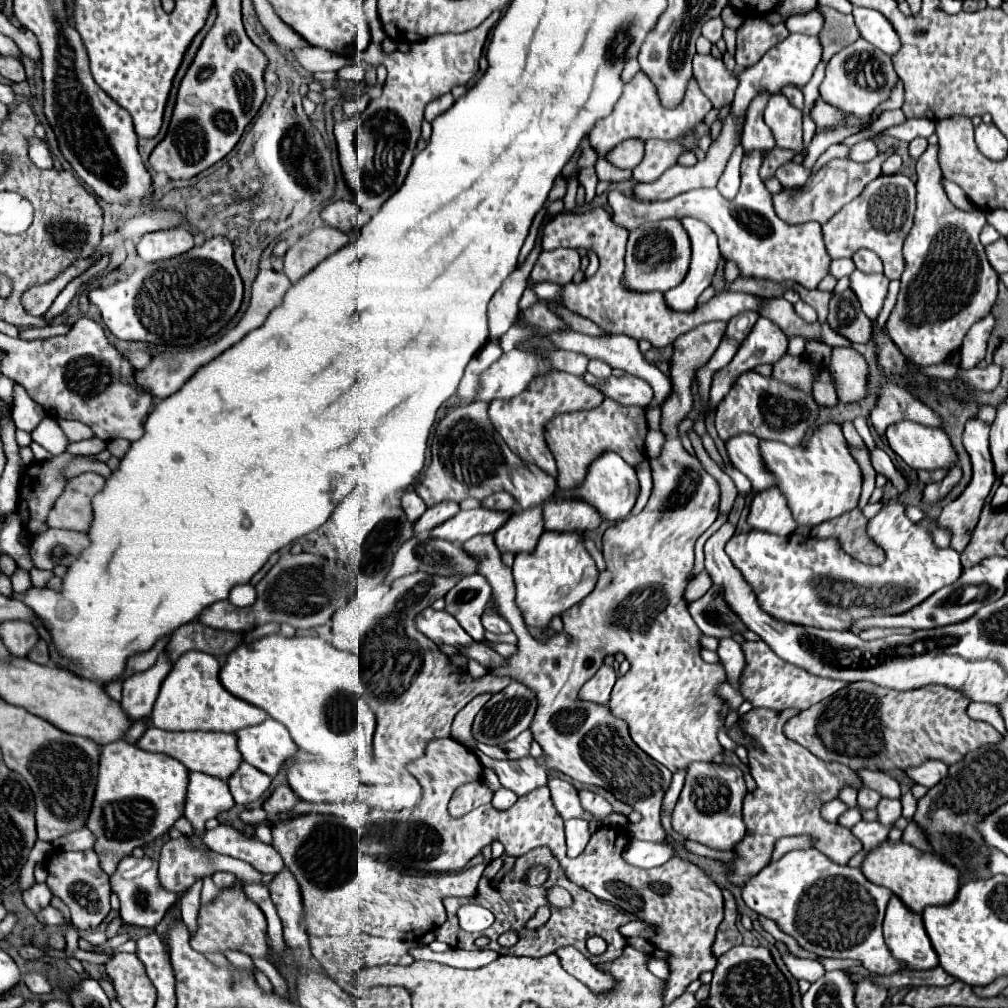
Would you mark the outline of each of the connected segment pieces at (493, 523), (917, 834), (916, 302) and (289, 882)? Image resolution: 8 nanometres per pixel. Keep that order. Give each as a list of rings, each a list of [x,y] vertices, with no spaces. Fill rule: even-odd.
[[[464,510],[458,512],[454,518],[446,520],[444,524],[432,528],[430,536],[432,538],[442,538],[448,542],[466,542],[476,534],[492,534],[506,522],[510,512],[496,512],[496,510]]]
[[[908,822],[906,830],[904,830],[902,840],[904,840],[904,842],[908,842],[908,844],[912,844],[912,846],[916,846],[918,850],[930,852],[930,848],[928,848],[928,844],[926,844],[926,838],[924,838],[922,830],[918,830],[918,826],[916,826],[914,822]]]
[[[928,146],[928,150],[918,158],[918,210],[914,216],[914,226],[904,242],[904,262],[906,270],[900,276],[900,292],[896,306],[886,322],[886,330],[890,340],[898,346],[902,356],[914,364],[930,366],[942,364],[948,356],[956,354],[962,346],[962,338],[968,334],[972,324],[990,314],[996,294],[998,294],[998,274],[990,266],[984,254],[984,246],[978,240],[982,226],[986,224],[986,212],[958,210],[946,196],[942,184],[942,170],[938,164],[938,146]]]
[[[284,866],[278,874],[274,874],[268,888],[276,912],[282,920],[286,944],[292,948],[308,948],[308,934],[302,928],[302,894],[290,870]]]

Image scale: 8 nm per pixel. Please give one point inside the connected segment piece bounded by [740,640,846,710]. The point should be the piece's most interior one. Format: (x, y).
(767, 682)

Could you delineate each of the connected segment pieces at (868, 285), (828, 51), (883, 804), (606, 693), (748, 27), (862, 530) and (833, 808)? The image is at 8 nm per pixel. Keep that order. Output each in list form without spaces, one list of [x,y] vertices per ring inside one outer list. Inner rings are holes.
[[[854,270],[850,274],[850,290],[856,294],[862,312],[876,320],[882,308],[882,300],[888,292],[888,278],[884,274],[862,274],[860,270]]]
[[[818,6],[818,12],[824,14],[824,26],[822,26],[822,32],[818,34],[822,48],[824,48],[822,60],[828,62],[838,50],[848,46],[850,42],[856,42],[860,34],[858,34],[858,28],[850,14],[846,16],[846,14],[840,14],[826,6]]]
[[[882,798],[876,810],[878,810],[878,820],[886,826],[894,824],[902,816],[902,804],[900,800],[894,800],[894,798]]]
[[[600,666],[600,670],[582,686],[580,698],[594,702],[594,704],[606,704],[612,692],[612,686],[616,682],[616,672],[612,666]]]
[[[750,18],[738,28],[736,40],[736,64],[740,68],[750,68],[756,64],[772,46],[782,42],[790,32],[784,24],[770,26],[762,18]]]
[[[854,508],[842,518],[834,518],[830,522],[822,522],[822,526],[814,526],[810,530],[816,538],[836,538],[846,554],[854,556],[866,564],[880,564],[884,560],[884,552],[866,536],[868,520],[862,516],[860,508]]]
[[[835,798],[834,800],[830,800],[828,804],[824,804],[824,808],[822,808],[822,816],[824,816],[824,820],[832,822],[832,820],[836,820],[844,810],[846,810],[846,804],[839,798]]]

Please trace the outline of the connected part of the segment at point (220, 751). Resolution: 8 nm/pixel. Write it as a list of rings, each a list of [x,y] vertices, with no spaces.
[[[148,726],[136,746],[146,752],[168,754],[182,762],[190,772],[204,772],[220,780],[228,780],[242,762],[242,754],[236,748],[236,736],[226,732],[166,732],[156,726]]]

